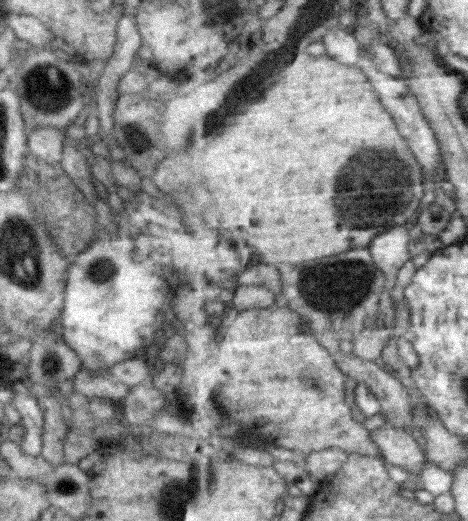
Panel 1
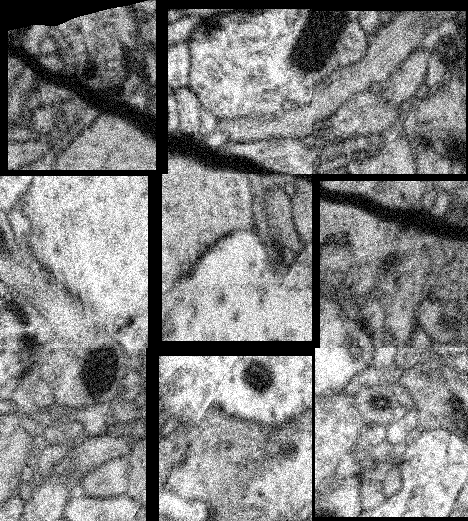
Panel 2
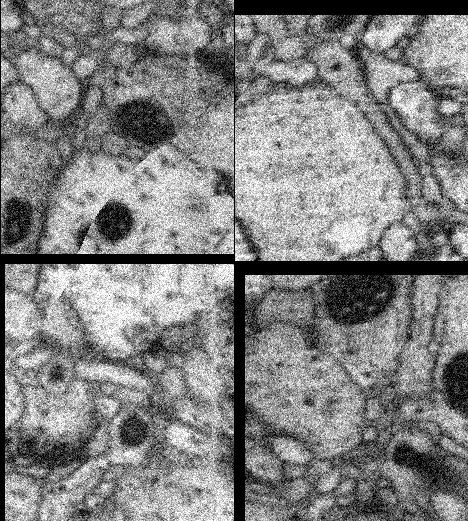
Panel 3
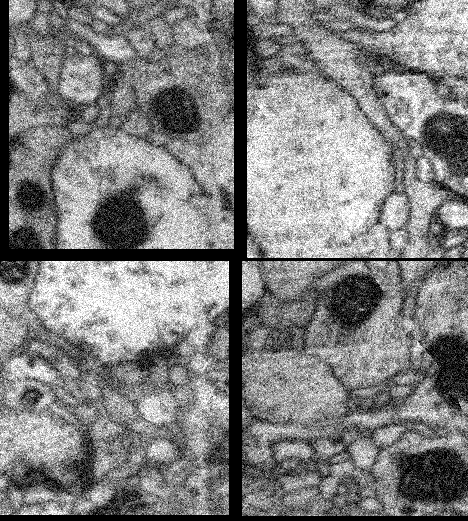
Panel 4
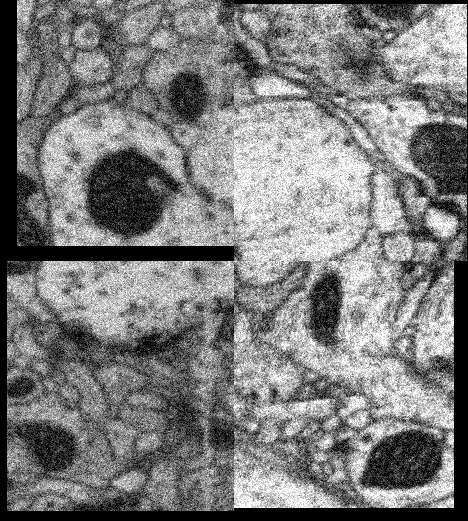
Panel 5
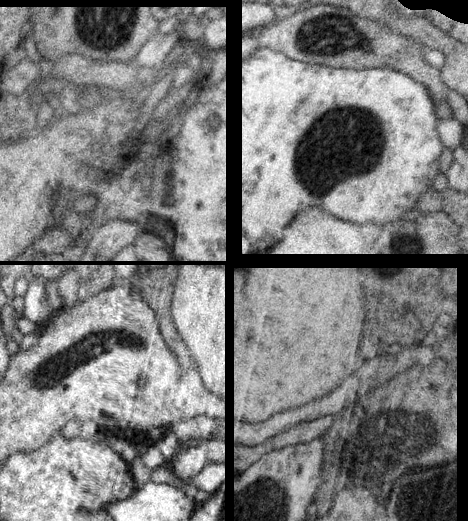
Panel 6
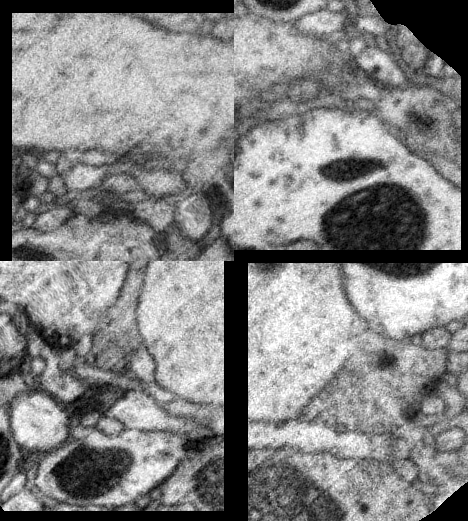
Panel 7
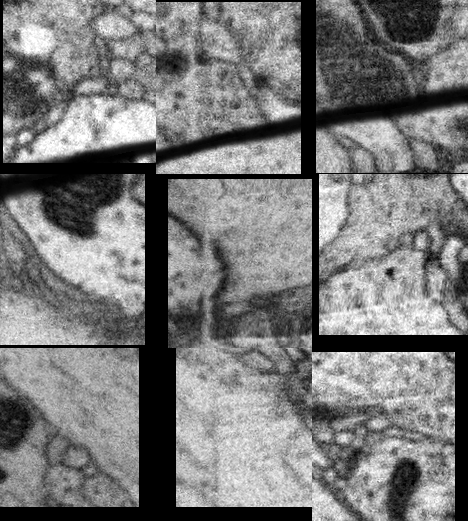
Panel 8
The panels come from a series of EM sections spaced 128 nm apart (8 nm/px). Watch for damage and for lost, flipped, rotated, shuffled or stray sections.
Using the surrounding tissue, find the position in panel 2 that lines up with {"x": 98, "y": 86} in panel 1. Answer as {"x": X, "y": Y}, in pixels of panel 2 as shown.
{"x": 59, "y": 424}

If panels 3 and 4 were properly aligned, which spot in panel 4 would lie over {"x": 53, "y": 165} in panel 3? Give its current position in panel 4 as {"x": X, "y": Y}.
{"x": 77, "y": 159}

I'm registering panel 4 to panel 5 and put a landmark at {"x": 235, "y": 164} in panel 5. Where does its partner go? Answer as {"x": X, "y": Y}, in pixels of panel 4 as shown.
{"x": 256, "y": 166}

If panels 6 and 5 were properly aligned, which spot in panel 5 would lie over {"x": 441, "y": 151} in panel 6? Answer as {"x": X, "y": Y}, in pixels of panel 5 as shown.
{"x": 89, "y": 90}

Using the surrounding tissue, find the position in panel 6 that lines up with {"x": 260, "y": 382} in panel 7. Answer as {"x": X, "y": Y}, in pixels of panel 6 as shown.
{"x": 302, "y": 357}

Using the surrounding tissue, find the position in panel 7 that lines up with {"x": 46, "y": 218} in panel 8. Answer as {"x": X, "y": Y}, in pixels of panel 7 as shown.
{"x": 370, "y": 160}

